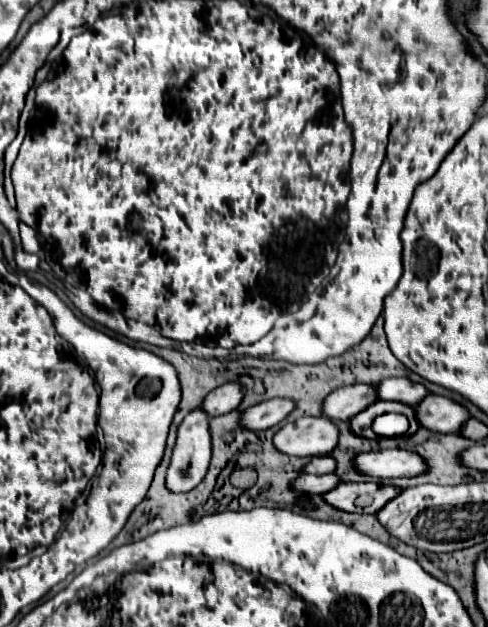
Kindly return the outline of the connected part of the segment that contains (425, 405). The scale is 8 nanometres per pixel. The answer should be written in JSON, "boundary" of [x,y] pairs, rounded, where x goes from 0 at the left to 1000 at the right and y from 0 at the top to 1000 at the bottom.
{"boundary":[[[875,630],[871,640],[855,646],[855,668],[863,681],[895,691],[941,691],[961,665],[965,659],[957,649],[904,630]]]}

